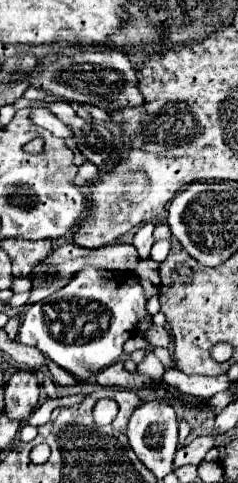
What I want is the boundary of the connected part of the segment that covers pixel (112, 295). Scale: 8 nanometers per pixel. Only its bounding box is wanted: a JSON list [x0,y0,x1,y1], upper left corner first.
[18,268,150,384]

